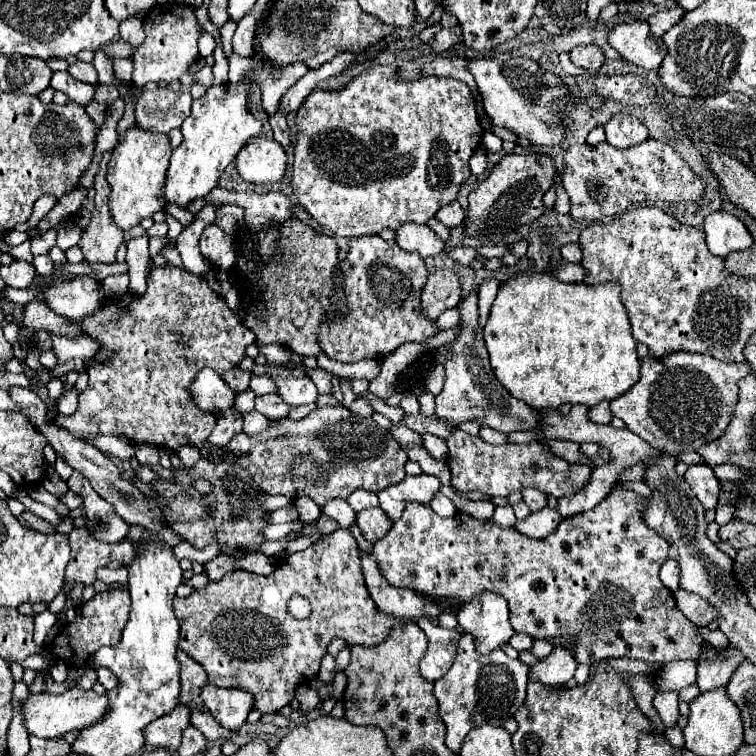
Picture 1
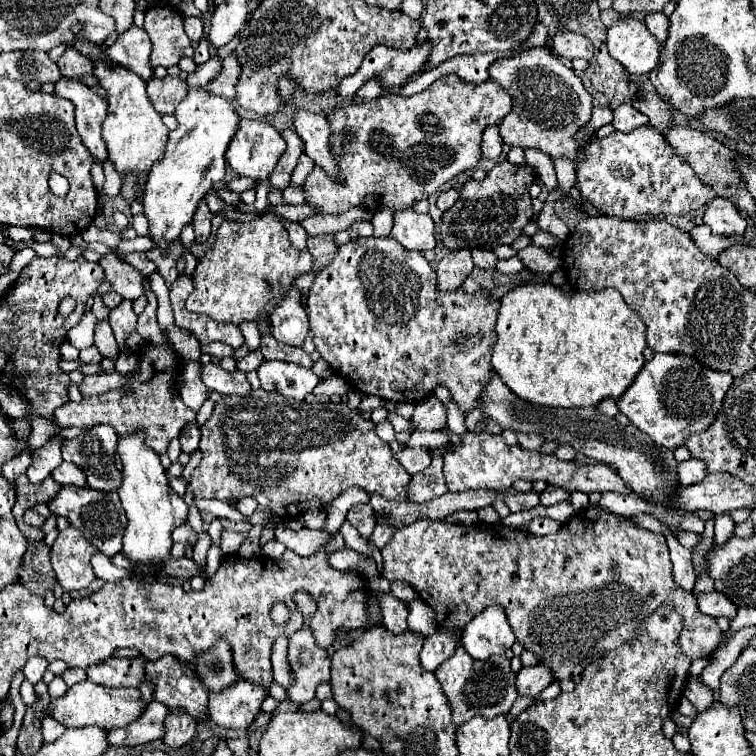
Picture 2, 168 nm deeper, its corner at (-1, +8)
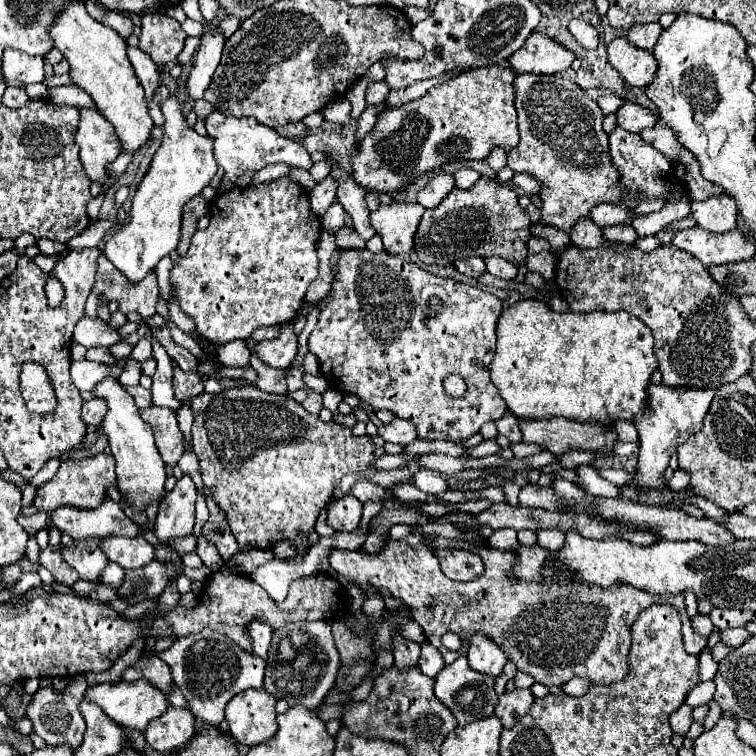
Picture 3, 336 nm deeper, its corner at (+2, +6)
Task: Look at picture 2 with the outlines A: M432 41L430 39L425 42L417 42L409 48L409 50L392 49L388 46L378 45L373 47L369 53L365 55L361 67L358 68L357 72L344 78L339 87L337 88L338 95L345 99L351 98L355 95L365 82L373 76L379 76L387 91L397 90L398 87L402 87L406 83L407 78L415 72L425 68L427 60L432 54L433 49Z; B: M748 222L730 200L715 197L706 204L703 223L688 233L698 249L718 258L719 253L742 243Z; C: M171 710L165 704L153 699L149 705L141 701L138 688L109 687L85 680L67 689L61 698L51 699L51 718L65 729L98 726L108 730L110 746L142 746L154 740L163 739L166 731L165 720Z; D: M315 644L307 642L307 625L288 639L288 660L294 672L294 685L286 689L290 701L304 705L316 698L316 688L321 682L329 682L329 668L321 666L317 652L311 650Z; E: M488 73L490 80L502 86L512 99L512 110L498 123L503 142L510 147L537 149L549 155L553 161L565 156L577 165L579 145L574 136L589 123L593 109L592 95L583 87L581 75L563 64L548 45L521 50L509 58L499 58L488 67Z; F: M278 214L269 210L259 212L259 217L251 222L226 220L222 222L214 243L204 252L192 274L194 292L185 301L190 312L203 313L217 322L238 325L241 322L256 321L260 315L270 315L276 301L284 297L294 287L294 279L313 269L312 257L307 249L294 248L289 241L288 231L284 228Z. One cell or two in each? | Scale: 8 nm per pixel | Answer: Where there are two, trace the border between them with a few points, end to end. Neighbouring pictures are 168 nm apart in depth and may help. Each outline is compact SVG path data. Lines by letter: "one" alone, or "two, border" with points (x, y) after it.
A: one
B: two, border (703, 223), (716, 234), (742, 237)
C: two, border (146, 705), (139, 716), (132, 721), (122, 727), (108, 730)
D: one
E: one
F: one

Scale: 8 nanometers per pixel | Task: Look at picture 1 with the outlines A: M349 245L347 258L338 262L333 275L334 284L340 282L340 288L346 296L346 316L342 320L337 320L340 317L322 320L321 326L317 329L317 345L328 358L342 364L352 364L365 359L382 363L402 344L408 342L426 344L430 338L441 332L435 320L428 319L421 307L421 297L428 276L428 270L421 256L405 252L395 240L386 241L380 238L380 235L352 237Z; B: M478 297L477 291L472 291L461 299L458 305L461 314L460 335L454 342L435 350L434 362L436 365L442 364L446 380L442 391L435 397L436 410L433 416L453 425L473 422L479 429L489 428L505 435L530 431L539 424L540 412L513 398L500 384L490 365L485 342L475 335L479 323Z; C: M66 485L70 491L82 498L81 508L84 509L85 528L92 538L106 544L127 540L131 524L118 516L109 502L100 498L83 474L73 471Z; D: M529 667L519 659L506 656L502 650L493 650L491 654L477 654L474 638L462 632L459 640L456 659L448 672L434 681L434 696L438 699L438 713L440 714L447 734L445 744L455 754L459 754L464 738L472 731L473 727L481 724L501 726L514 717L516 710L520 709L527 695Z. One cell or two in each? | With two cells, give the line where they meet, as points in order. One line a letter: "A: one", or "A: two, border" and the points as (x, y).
A: one
B: one
C: one
D: one

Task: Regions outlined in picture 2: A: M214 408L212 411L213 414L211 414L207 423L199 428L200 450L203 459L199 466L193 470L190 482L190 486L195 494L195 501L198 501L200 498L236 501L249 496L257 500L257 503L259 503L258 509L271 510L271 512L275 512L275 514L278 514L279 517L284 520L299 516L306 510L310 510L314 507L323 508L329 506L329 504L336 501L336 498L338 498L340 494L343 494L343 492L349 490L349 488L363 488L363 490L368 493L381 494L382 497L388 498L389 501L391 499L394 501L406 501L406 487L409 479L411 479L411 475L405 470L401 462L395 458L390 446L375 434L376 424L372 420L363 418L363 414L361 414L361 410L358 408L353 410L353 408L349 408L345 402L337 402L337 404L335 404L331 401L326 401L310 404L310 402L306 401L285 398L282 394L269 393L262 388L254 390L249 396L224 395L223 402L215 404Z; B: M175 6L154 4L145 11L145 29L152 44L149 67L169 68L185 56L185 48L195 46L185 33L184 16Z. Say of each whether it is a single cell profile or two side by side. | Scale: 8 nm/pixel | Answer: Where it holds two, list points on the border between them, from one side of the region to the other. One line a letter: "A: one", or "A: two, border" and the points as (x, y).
A: one
B: one

